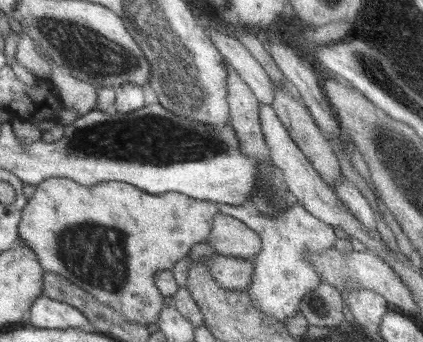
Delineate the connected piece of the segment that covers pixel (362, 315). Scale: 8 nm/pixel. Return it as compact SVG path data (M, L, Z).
M352 290L352 292L341 291L342 300L348 305L350 312L354 315L356 324L370 325L380 324L382 316L388 312L388 302L380 294L372 290Z

